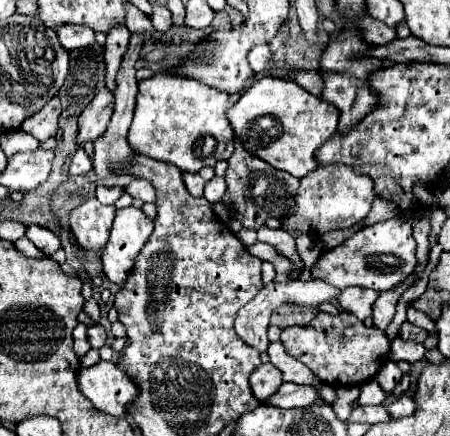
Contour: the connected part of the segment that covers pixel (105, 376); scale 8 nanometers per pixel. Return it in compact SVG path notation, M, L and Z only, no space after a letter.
M99 362L91 368L81 368L79 376L77 376L77 384L79 390L101 410L107 412L111 416L127 416L127 406L139 396L139 386L135 386L135 380L127 374L123 374L123 370L119 370L119 366L115 362Z

